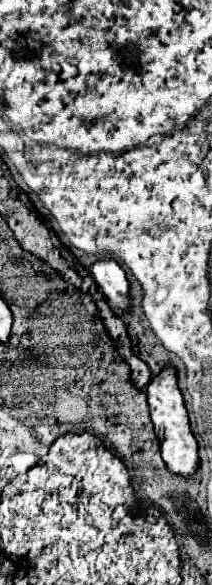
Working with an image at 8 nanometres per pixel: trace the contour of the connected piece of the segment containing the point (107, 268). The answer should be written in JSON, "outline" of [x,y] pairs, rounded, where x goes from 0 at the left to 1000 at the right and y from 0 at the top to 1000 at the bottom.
{"outline":[[[467,443],[410,456],[439,480],[495,504],[514,521],[618,528],[618,515],[599,508],[608,501],[608,480],[590,474],[590,463],[533,446],[533,443]]]}

